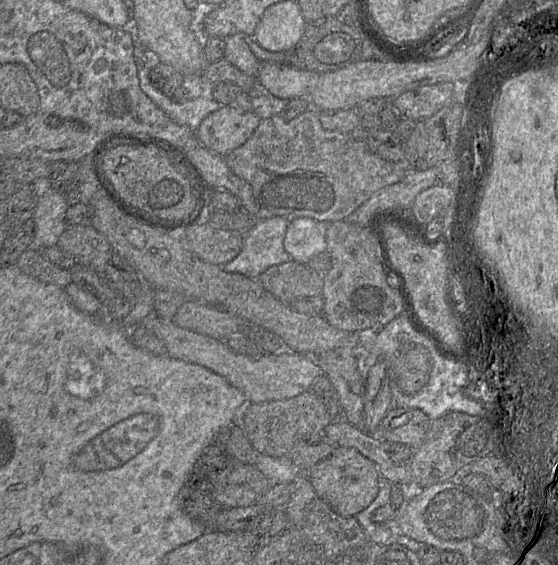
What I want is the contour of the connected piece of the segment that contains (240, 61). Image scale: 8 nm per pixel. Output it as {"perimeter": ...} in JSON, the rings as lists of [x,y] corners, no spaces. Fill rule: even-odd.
{"perimeter":[[[235,34],[224,38],[224,59],[250,77],[256,77],[261,62],[248,46],[248,36]]]}

